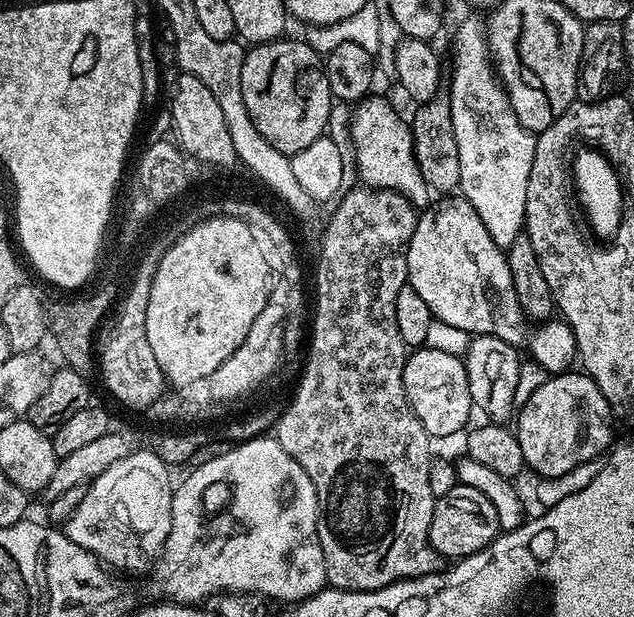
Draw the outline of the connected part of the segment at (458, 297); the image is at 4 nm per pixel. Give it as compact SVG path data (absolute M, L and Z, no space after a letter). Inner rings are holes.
M443 196L438 200L439 206L432 205L416 217L415 231L407 249L408 283L420 294L421 300L429 304L432 315L438 321L453 324L453 328L461 328L472 336L492 334L497 340L508 342L516 348L527 345L527 350L531 353L528 355L547 370L548 375L570 371L575 344L571 327L562 320L548 320L532 325L523 315L521 304L517 304L517 291L513 288L513 276L509 272L504 247L493 244L493 236L489 236L485 224L481 224L481 216L473 212L473 204L469 204L469 200L462 196Z

